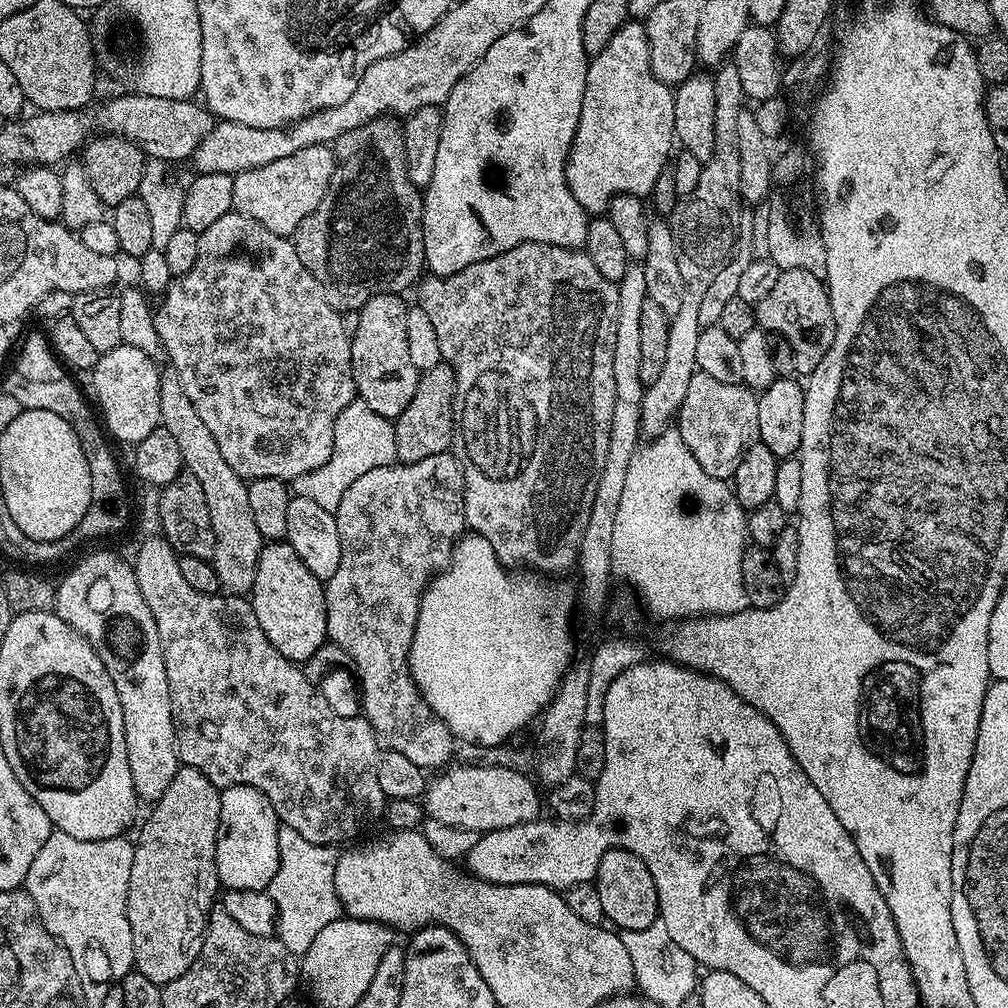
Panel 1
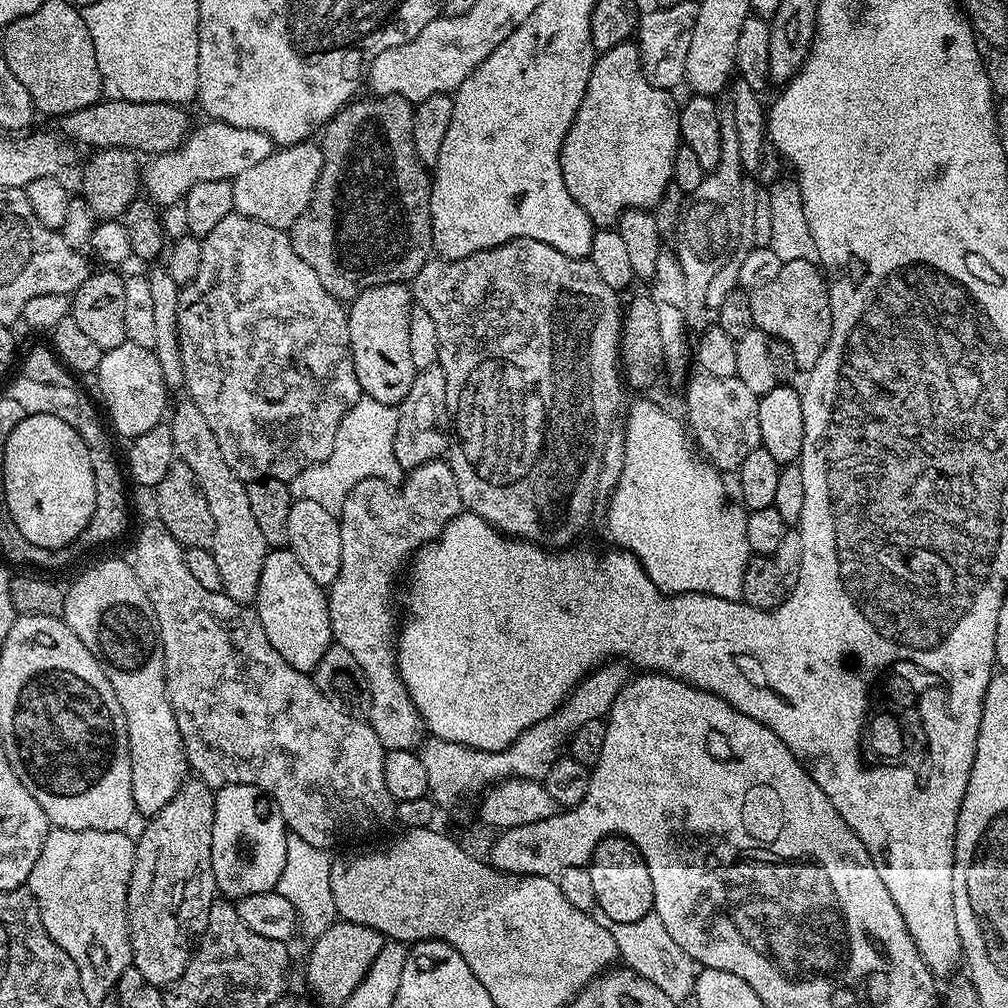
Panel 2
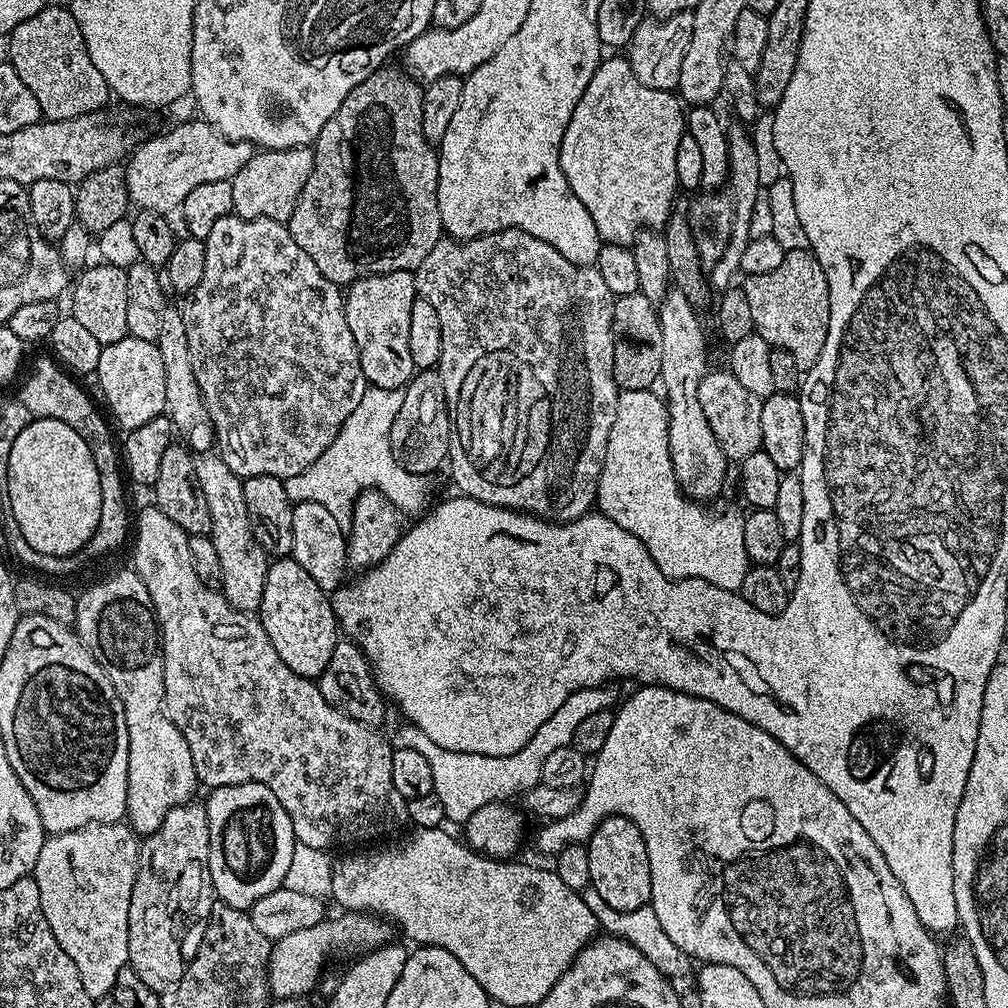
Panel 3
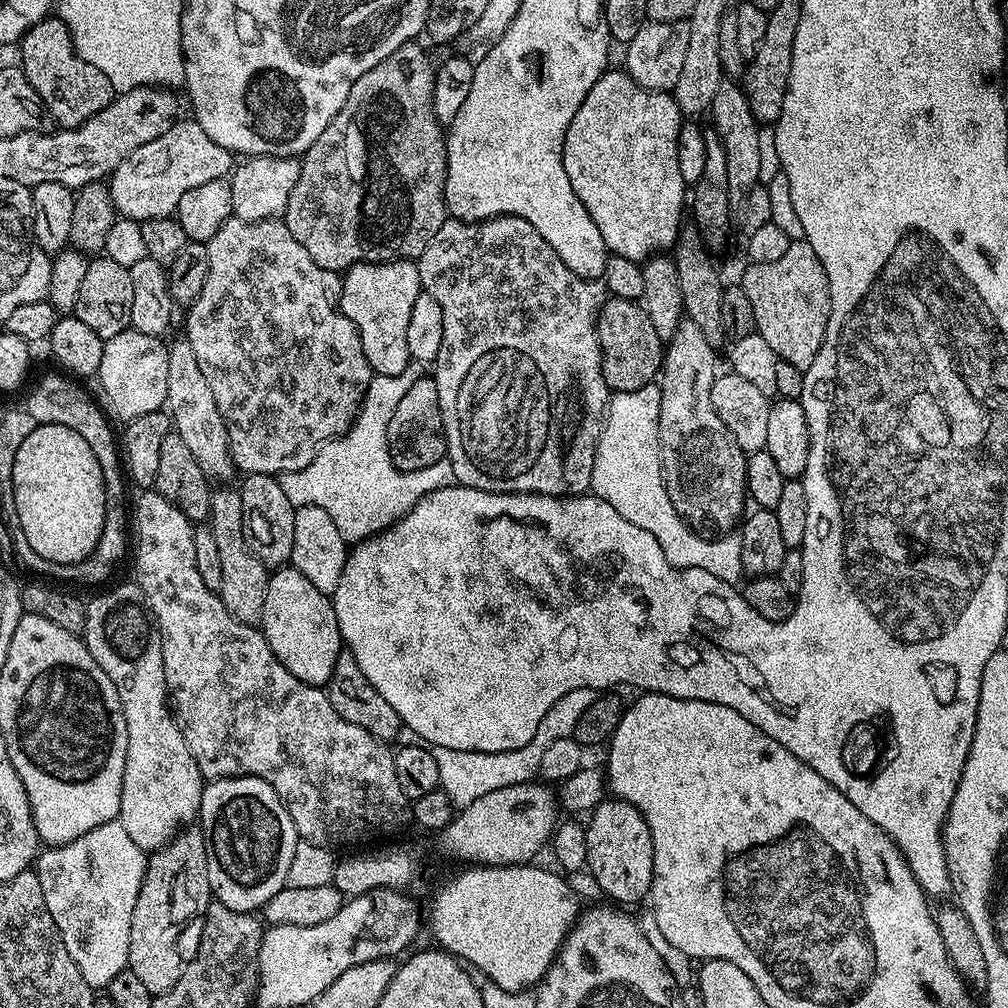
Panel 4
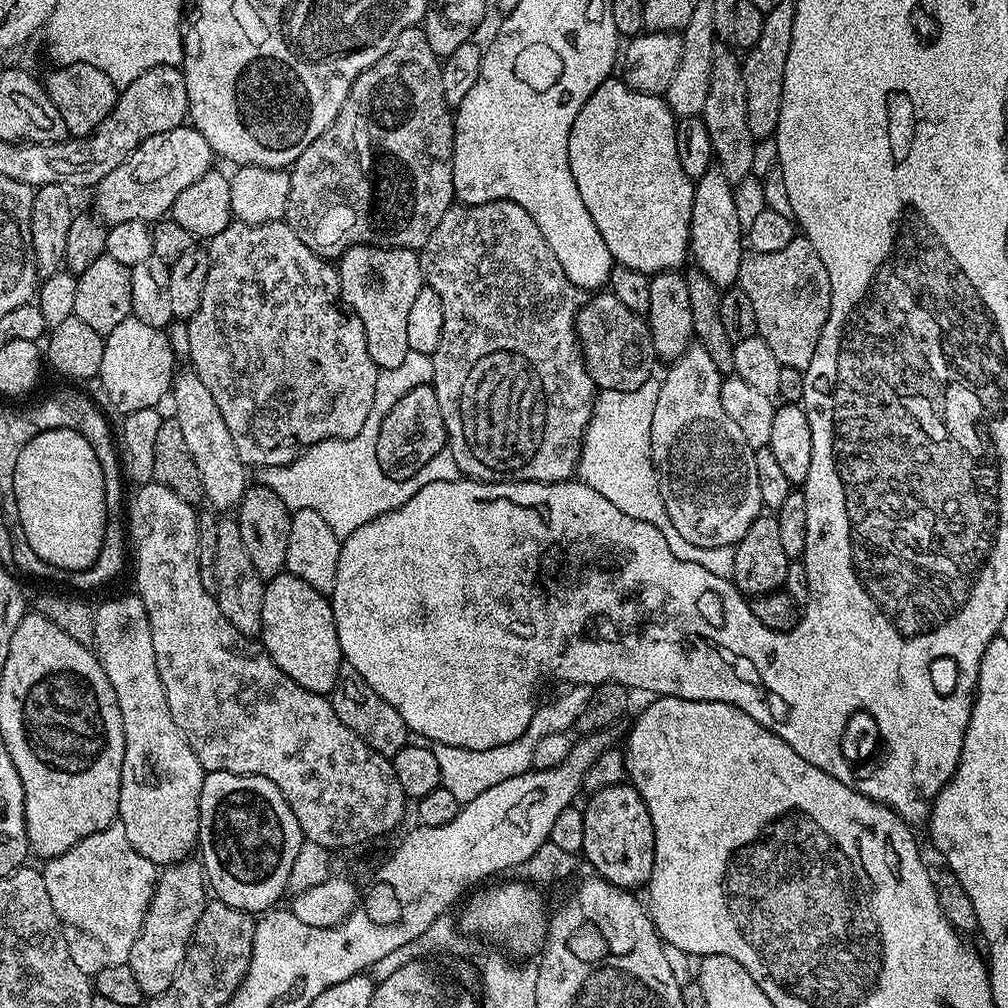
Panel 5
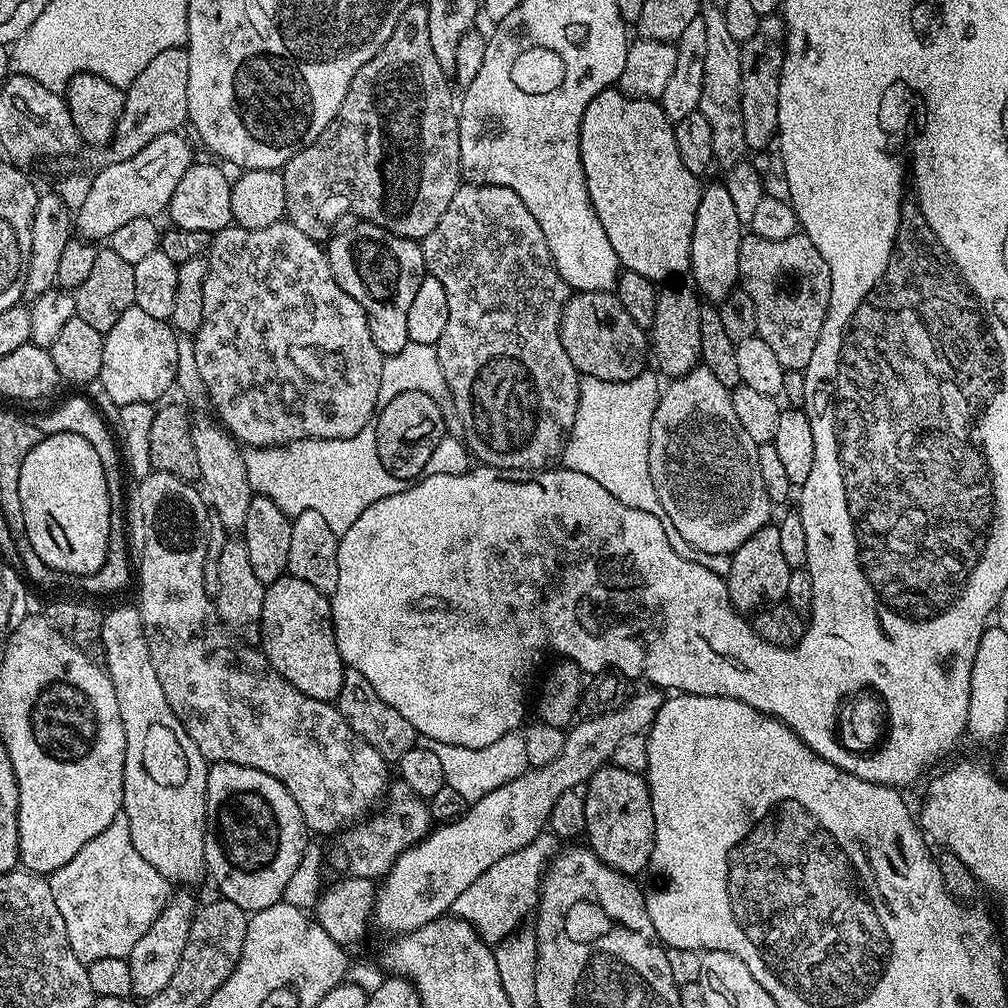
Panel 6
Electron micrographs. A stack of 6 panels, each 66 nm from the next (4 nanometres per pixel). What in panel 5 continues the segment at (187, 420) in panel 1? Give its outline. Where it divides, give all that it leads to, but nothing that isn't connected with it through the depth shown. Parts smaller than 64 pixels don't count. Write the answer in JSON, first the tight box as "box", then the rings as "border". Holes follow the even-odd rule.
{"box":[214,519,265,637],"border":[[[218,519],[218,546],[214,549],[214,562],[218,570],[218,590],[214,595],[222,614],[226,614],[226,622],[230,622],[234,630],[238,630],[246,637],[259,637],[265,581],[258,574],[258,570],[254,570],[254,562],[250,562],[250,554],[246,554],[239,519]]]}

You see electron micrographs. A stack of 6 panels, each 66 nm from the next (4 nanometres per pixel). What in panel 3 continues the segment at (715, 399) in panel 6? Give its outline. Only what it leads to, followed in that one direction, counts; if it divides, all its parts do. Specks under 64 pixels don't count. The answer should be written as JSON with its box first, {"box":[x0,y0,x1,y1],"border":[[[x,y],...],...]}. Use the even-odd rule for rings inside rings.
{"box":[659,286,730,502],"border":[[[675,286],[669,287],[659,313],[662,330],[662,370],[659,383],[664,384],[662,395],[668,405],[668,441],[674,474],[691,499],[709,502],[723,490],[730,461],[718,438],[714,438],[710,422],[706,422],[702,402],[698,402],[698,386],[710,370],[708,340],[700,325],[701,313],[692,307],[686,294],[682,294],[682,290]]]}

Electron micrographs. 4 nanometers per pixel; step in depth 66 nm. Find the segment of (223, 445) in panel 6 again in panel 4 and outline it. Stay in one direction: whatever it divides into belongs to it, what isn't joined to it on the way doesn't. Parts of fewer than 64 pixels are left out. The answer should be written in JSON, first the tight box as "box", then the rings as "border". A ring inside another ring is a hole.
{"box":[166,338,238,482],"border":[[[186,338],[171,341],[168,344],[170,358],[170,374],[166,378],[166,405],[172,417],[172,427],[186,442],[188,449],[194,453],[198,466],[202,466],[205,476],[212,482],[228,482],[238,469],[232,463],[232,451],[226,434],[226,422],[222,422],[222,414],[218,414],[218,402],[214,402],[214,393],[202,375],[198,366],[198,358],[194,354],[194,346]]]}

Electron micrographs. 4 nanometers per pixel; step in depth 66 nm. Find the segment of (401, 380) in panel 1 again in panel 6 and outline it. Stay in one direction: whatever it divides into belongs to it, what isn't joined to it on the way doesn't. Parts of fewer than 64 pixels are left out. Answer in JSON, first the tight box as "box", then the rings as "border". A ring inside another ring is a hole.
{"box":[326,222,426,356],"border":[[[352,222],[349,228],[336,232],[326,244],[330,270],[350,298],[362,306],[370,326],[374,346],[385,356],[393,356],[410,342],[406,330],[406,317],[418,286],[426,275],[424,250],[417,241],[405,236],[395,236],[386,228],[367,222]]]}

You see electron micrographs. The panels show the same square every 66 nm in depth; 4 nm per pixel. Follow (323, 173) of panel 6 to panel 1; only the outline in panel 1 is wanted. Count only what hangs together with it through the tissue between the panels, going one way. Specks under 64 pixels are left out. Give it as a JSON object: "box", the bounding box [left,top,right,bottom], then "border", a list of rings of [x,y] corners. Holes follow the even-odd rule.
{"box":[290,116,426,314],"border":[[[392,116],[374,118],[370,122],[358,126],[358,130],[350,130],[339,136],[331,145],[331,149],[336,156],[336,165],[326,194],[322,198],[322,202],[318,202],[314,214],[302,218],[298,230],[292,233],[290,239],[296,245],[298,258],[302,258],[302,266],[306,266],[306,270],[310,270],[310,274],[314,274],[314,278],[322,286],[322,294],[326,294],[326,302],[330,302],[330,306],[334,306],[334,310],[338,313],[349,314],[348,312],[352,312],[351,314],[356,314],[359,313],[363,304],[370,302],[370,298],[387,292],[407,293],[407,288],[412,283],[413,287],[421,279],[426,268],[424,262],[424,198],[421,189],[416,188],[414,182],[410,182],[410,174],[406,174],[406,146],[402,138],[402,124],[399,119]]]}

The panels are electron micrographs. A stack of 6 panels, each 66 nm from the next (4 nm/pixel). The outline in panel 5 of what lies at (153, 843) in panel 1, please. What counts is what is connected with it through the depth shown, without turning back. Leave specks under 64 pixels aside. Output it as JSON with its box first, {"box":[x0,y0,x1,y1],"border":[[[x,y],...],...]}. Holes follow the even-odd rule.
{"box":[128,859,209,997],"border":[[[199,859],[179,860],[176,864],[167,865],[159,873],[156,893],[146,910],[142,930],[128,955],[130,970],[134,970],[134,978],[138,986],[142,986],[145,997],[162,994],[162,990],[166,990],[166,986],[174,982],[184,961],[184,955],[188,952],[192,932],[209,899],[204,865]]]}

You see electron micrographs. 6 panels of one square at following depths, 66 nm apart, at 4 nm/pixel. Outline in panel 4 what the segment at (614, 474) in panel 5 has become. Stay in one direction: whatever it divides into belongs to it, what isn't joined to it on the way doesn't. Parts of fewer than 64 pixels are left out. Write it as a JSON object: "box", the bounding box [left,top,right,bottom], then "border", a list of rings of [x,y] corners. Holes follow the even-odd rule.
{"box":[591,382,745,581],"border":[[[653,382],[629,392],[611,393],[608,411],[604,413],[604,426],[596,443],[591,491],[610,502],[610,506],[614,506],[626,522],[634,522],[634,526],[650,530],[662,548],[662,554],[666,554],[675,568],[697,568],[706,570],[706,574],[714,574],[714,578],[739,581],[739,576],[745,575],[739,535],[720,534],[709,538],[689,528],[674,510],[670,494],[666,494],[658,454],[659,409],[659,383]]]}

